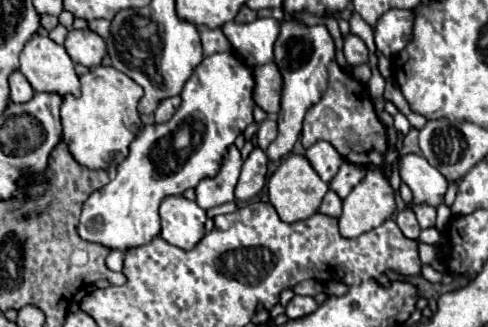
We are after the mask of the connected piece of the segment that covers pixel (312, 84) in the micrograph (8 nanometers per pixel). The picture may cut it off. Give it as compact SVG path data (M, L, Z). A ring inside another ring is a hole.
M284 20L280 28L280 38L276 42L274 50L274 62L280 68L280 74L284 78L282 88L282 110L278 114L278 138L266 148L266 156L272 162L282 160L288 156L300 136L302 120L306 110L320 100L320 94L324 92L326 80L328 80L328 64L334 60L334 42L326 26L304 26L302 22L290 22Z

